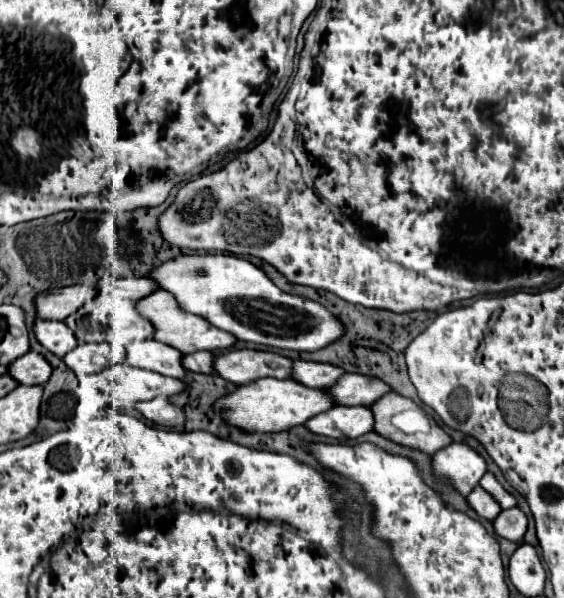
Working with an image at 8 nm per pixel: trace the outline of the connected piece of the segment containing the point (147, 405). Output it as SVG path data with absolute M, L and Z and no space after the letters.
M154 398L148 402L136 402L134 408L150 422L160 424L160 426L168 426L168 428L176 428L184 424L184 412L180 408L176 408L174 404L170 404L170 400L166 398Z

